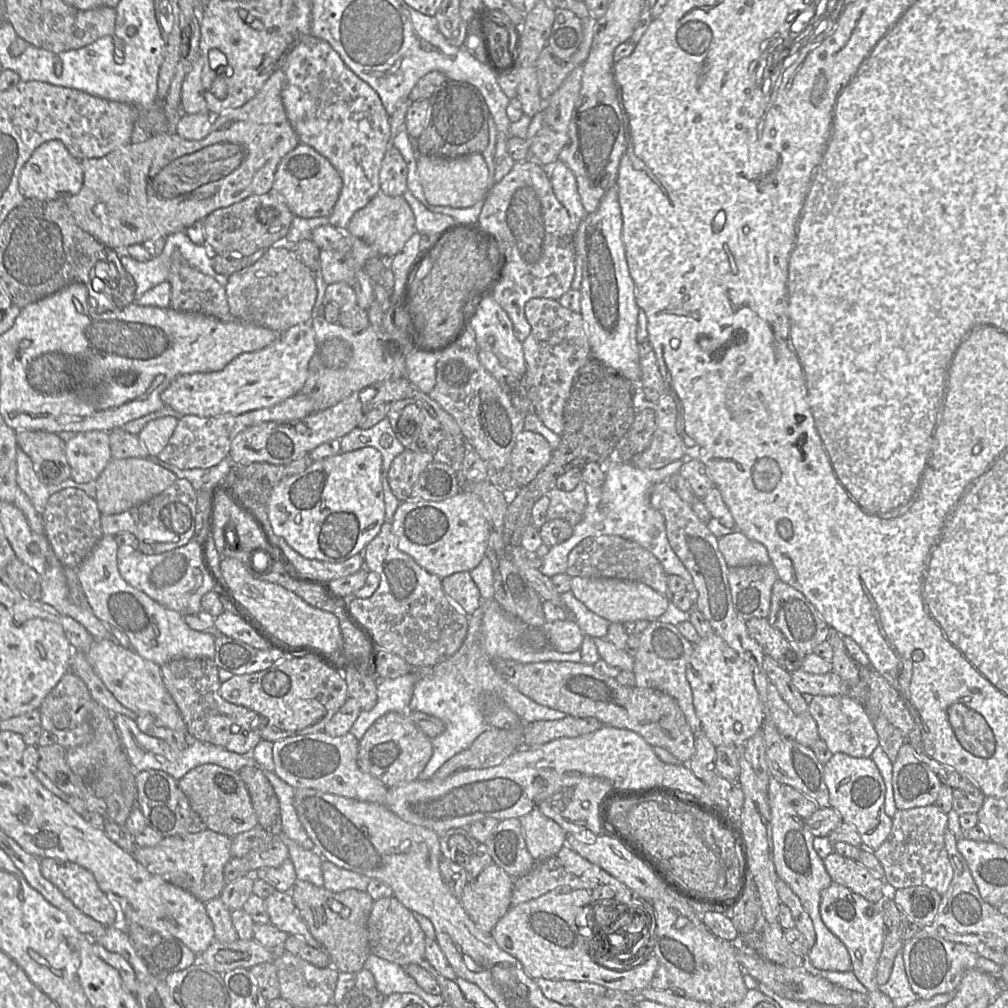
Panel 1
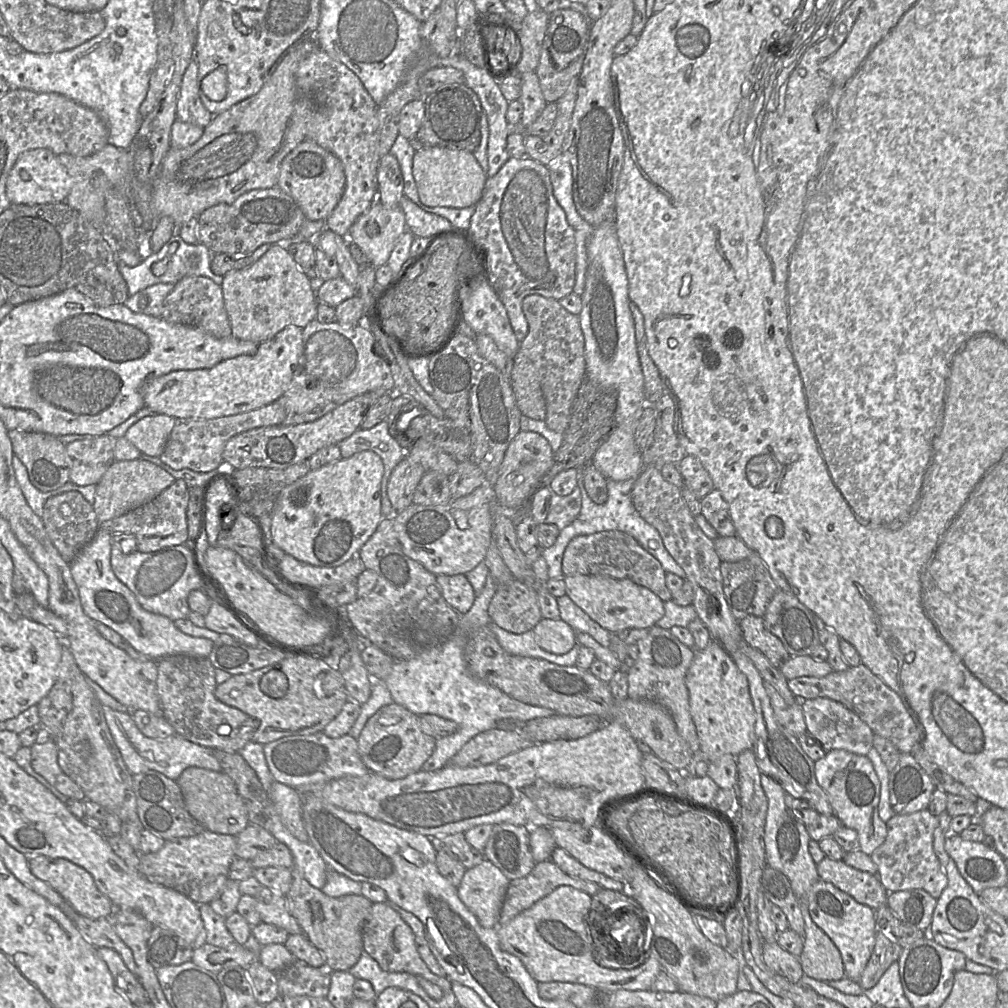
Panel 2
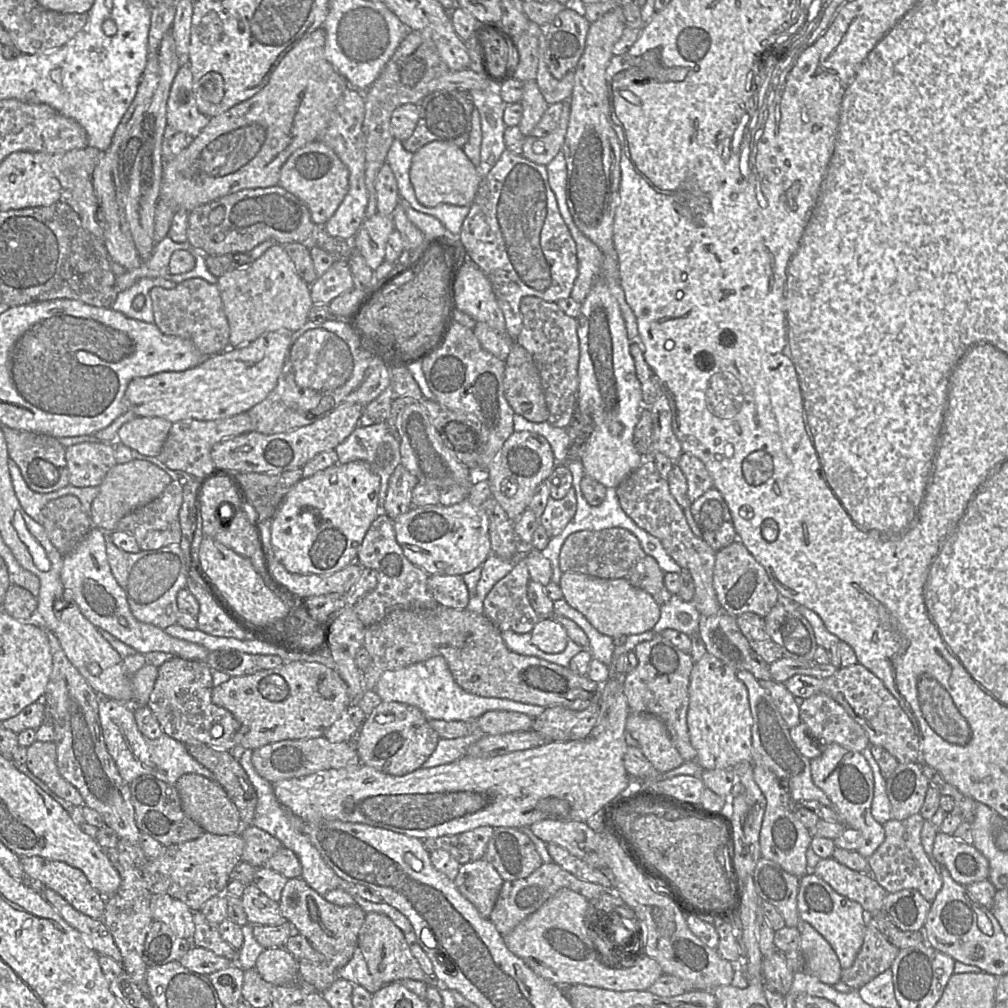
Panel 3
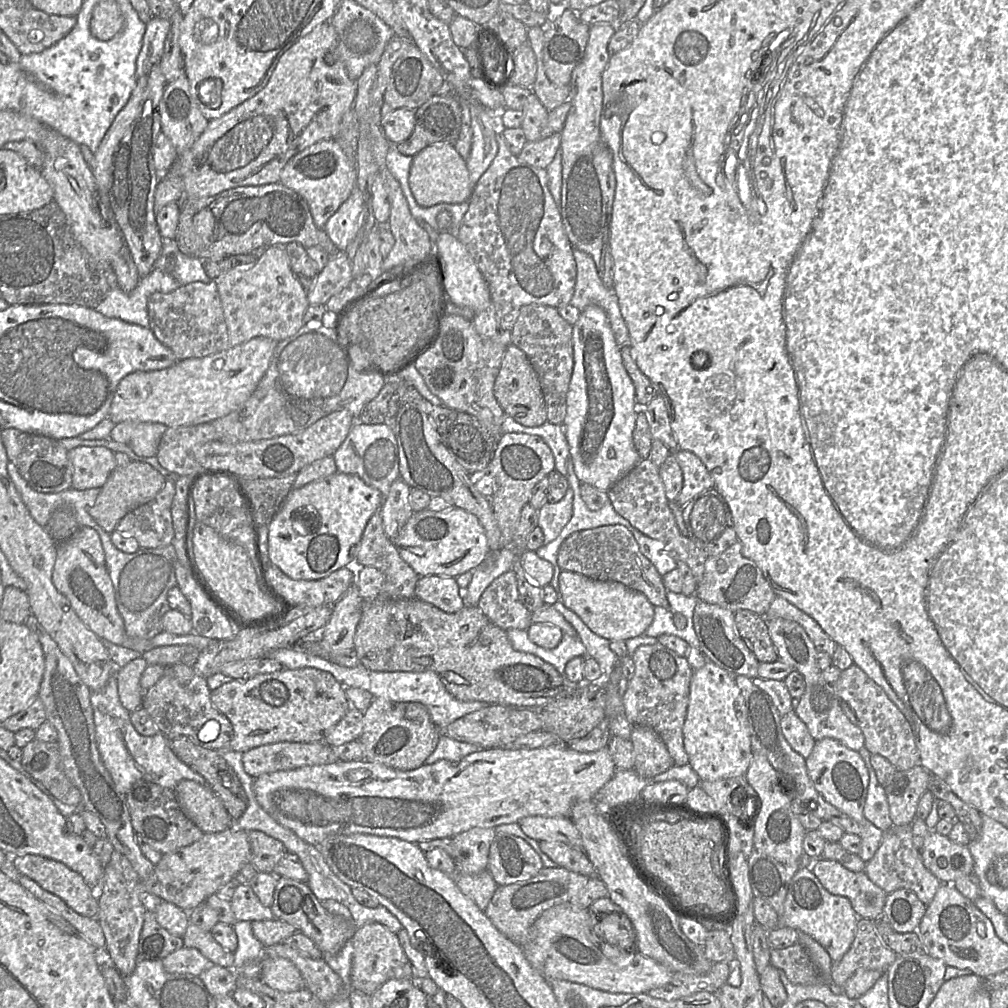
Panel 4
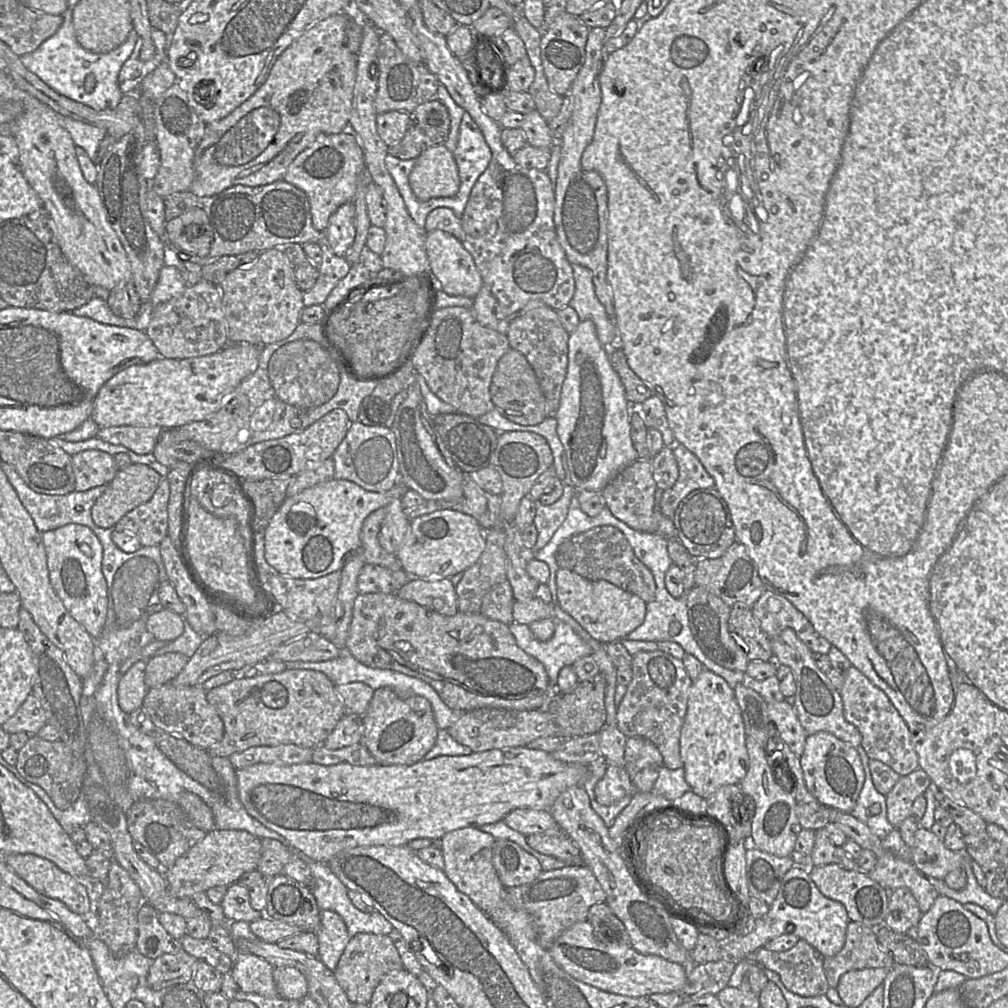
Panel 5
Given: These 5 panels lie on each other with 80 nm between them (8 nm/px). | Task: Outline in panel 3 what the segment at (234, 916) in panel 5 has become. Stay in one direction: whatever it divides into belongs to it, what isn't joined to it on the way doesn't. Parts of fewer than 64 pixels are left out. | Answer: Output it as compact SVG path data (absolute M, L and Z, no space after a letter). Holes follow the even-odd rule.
M253 883L248 884L241 896L248 923L277 926L288 923L281 914L279 903L266 896Z

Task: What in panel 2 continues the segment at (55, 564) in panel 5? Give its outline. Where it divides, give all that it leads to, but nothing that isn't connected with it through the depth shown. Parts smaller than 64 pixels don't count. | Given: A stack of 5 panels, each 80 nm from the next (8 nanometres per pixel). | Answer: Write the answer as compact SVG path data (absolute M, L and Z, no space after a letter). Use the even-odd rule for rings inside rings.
M99 527L91 541L69 563L85 614L112 628L148 659L159 660L170 655L208 658L214 645L210 639L185 634L171 619L145 610L131 590L116 577L110 563L112 537L112 533Z

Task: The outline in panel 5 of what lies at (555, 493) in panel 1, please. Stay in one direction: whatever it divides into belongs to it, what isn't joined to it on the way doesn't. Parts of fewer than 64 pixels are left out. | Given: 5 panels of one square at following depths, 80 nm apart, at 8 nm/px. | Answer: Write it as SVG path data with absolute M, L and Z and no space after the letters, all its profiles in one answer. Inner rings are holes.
M564 485L563 494L551 505L538 505L533 525L538 531L537 541L532 548L534 552L542 549L551 540L557 529L565 521L569 505L577 490L571 485Z

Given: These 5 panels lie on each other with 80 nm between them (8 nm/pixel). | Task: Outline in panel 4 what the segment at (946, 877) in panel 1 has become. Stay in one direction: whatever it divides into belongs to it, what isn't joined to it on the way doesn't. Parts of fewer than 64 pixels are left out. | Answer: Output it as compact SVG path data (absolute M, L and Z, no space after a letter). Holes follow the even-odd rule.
M892 825L884 832L882 842L873 858L866 863L864 873L887 894L899 889L908 889L913 891L926 906L932 902L942 884L925 867L921 853L913 843L910 825L900 827Z

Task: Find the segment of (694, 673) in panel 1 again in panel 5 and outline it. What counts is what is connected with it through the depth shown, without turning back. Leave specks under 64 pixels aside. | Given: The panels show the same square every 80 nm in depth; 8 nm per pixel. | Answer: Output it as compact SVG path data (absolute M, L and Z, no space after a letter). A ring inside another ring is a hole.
M704 669L693 680L688 690L687 711L680 735L680 757L683 762L684 777L690 790L707 799L721 786L739 784L749 768L749 756L745 740L744 721L735 698L734 688L721 676Z

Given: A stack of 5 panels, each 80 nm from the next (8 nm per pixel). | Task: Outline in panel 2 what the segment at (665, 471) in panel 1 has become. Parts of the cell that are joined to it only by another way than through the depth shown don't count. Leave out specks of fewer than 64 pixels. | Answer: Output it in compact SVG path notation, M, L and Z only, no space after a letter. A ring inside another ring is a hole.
M583 472L579 473L579 489L582 499L579 515L570 525L560 531L560 534L552 546L545 548L542 551L542 557L548 565L548 576L550 579L564 578L565 575L562 571L563 554L568 543L574 537L608 530L619 530L628 533L634 537L647 552L659 560L666 573L674 573L680 578L686 579L686 573L665 548L659 532L647 523L635 509L631 499L631 490L634 481L635 479L628 479L624 481L607 479L607 500L602 504L596 504L589 497L584 487Z

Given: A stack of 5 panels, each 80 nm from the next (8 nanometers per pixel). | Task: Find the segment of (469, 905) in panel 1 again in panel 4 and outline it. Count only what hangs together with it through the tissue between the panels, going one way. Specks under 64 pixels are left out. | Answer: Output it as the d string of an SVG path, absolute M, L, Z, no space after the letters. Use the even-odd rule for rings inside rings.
M488 870L475 875L457 874L454 876L458 888L485 911L493 897L498 884Z

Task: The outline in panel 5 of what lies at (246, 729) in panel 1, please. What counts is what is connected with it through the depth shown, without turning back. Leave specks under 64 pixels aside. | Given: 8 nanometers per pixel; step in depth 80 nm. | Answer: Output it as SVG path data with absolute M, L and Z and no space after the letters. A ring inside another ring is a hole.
M168 682L148 689L142 707L148 712L155 728L185 739L194 746L209 749L221 741L224 724L209 704L202 686L177 687Z

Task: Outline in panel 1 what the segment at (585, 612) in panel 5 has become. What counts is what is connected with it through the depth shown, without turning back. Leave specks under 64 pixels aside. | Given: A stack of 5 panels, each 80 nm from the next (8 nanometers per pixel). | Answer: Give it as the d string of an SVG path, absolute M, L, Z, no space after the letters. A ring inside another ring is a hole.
M571 577L570 590L592 612L609 622L622 624L638 620L657 621L666 612L670 602L670 597L661 595L642 582L617 578Z

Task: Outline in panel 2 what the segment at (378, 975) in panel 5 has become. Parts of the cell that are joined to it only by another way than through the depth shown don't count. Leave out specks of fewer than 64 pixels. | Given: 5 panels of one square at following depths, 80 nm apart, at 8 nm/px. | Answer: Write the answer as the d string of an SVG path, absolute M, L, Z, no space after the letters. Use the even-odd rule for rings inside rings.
M387 902L373 903L362 929L362 942L363 950L376 960L383 970L407 972L427 979L440 987L442 991L451 990L451 980L438 976L429 970L417 951L415 935L411 927Z

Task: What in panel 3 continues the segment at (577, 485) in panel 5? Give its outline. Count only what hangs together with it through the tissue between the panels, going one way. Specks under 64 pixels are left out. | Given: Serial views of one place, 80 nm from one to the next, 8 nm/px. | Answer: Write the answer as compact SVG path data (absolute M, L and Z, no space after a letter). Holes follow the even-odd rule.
M602 272L582 303L577 321L580 349L577 410L590 417L593 427L588 442L584 445L581 462L585 475L606 488L616 488L645 459L636 449L633 439L635 426L645 407L625 321Z

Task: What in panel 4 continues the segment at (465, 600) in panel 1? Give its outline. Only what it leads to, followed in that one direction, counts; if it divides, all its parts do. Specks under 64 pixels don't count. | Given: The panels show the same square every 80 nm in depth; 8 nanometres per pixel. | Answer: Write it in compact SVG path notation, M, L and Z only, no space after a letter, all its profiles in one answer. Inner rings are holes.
M419 577L414 598L430 603L446 613L456 613L465 607L462 590L454 577Z

